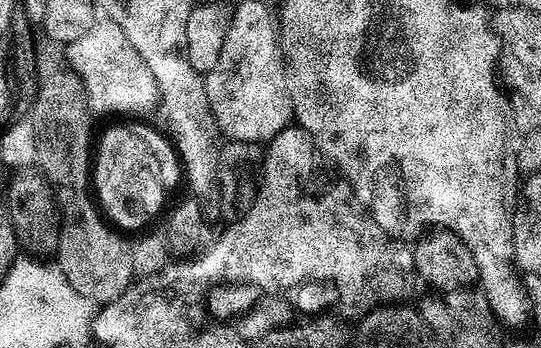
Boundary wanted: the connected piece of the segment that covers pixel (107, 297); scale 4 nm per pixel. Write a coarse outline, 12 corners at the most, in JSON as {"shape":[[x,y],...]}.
{"shape":[[89,200],[63,205],[54,256],[96,306],[133,287],[134,256]]}

